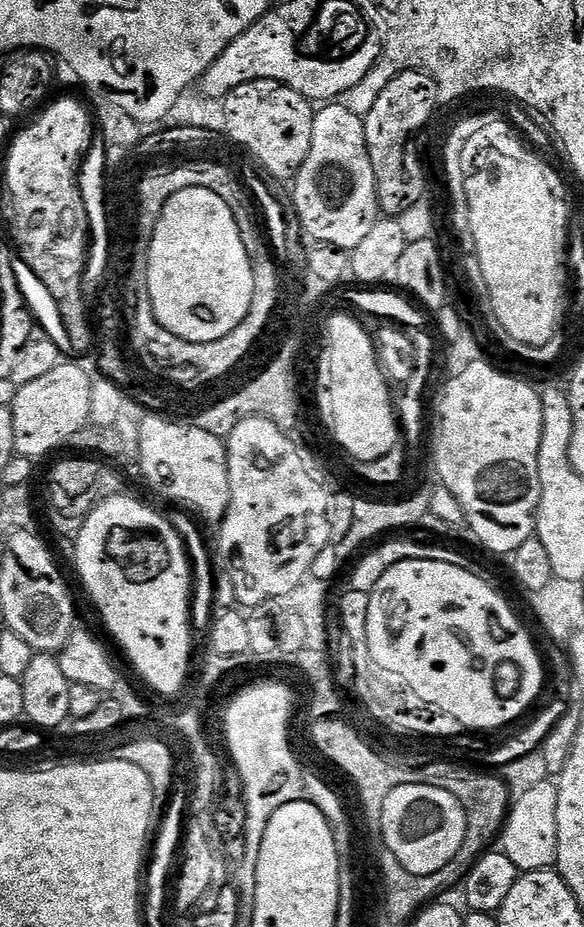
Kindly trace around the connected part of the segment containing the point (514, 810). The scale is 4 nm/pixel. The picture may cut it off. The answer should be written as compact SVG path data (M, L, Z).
M553 781L532 784L520 797L511 801L502 829L502 850L521 873L551 869L558 850L558 790Z

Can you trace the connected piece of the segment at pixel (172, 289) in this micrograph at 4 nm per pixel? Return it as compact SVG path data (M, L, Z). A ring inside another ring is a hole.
M186 188L174 194L160 211L157 226L147 244L152 313L166 331L176 336L177 341L188 340L189 345L212 344L218 338L226 338L226 334L246 318L254 298L254 270L242 234L238 234L238 222L234 222L230 206L226 206L218 194L208 188Z

